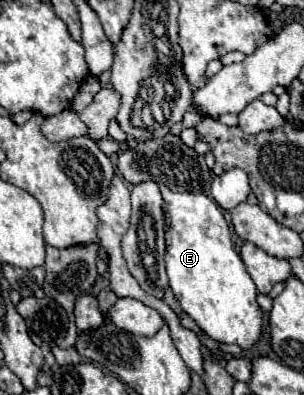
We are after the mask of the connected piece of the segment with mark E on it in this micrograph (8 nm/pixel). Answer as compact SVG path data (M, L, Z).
M158 184L166 202L166 274L184 312L212 338L244 350L260 340L262 310L240 254L234 250L228 222L220 206L206 194L172 192Z

